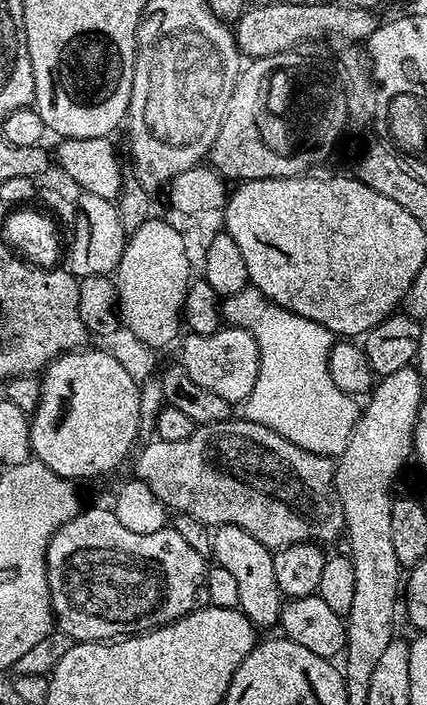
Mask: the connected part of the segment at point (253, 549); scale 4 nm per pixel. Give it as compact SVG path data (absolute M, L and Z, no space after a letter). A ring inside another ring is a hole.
M217 524L212 532L211 559L219 567L226 569L238 581L239 609L250 618L257 629L275 629L280 623L280 611L284 600L278 590L278 581L274 578L273 549L262 546L254 534L246 534L242 526L233 524Z

